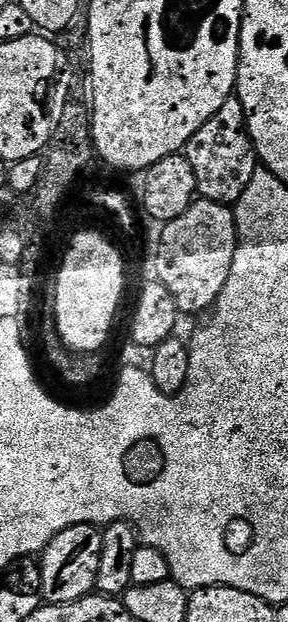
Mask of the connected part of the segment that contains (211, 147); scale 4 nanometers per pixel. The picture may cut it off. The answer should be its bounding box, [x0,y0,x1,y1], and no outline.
[185,98,261,205]

